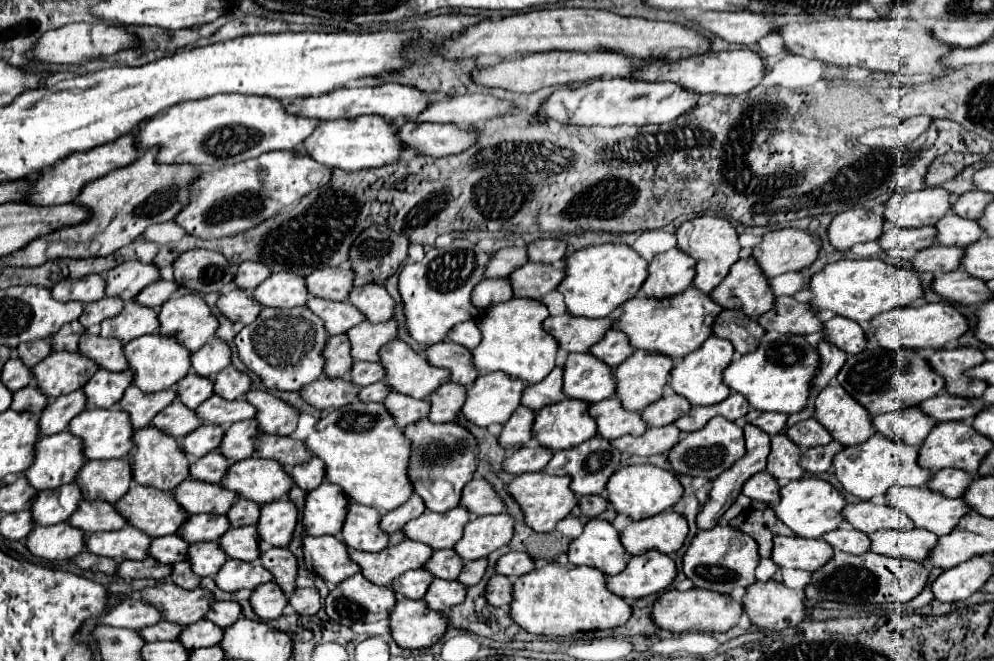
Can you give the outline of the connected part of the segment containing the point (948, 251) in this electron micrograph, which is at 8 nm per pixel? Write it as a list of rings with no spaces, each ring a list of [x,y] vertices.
[[[931,245],[927,249],[921,249],[911,259],[913,269],[917,271],[931,271],[931,273],[947,273],[955,271],[961,265],[963,249],[959,247],[941,247]]]

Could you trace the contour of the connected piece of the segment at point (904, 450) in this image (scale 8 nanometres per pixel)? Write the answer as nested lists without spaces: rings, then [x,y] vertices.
[[[881,435],[869,437],[861,445],[845,447],[833,457],[833,475],[843,485],[843,489],[857,499],[871,499],[875,495],[885,495],[889,487],[895,483],[921,487],[925,485],[925,479],[929,479],[929,471],[919,467],[917,463],[917,451],[919,447],[905,447],[901,443],[889,443],[889,439],[881,439]]]

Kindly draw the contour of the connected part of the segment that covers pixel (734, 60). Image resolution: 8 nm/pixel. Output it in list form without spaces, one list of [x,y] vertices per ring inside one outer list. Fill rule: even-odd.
[[[735,49],[735,51],[709,51],[701,57],[681,59],[681,61],[655,61],[649,67],[637,71],[637,79],[643,81],[673,81],[681,87],[687,87],[697,93],[719,93],[719,95],[741,95],[751,91],[761,83],[765,75],[763,59],[749,49]]]

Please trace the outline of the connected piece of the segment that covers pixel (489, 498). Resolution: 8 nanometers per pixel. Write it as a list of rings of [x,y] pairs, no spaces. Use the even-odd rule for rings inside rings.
[[[479,477],[471,479],[463,487],[459,505],[477,517],[495,515],[495,513],[503,511],[503,501],[497,497],[493,487],[485,479],[479,479]]]

